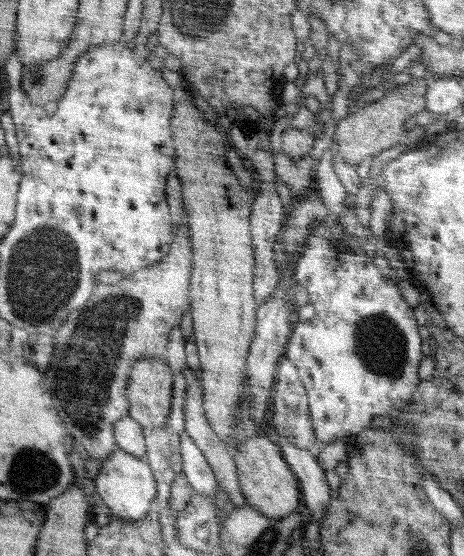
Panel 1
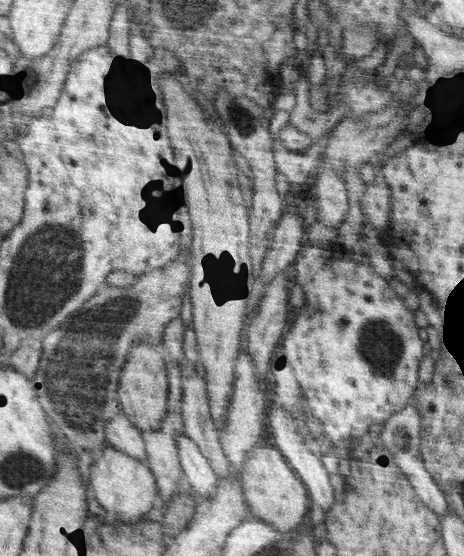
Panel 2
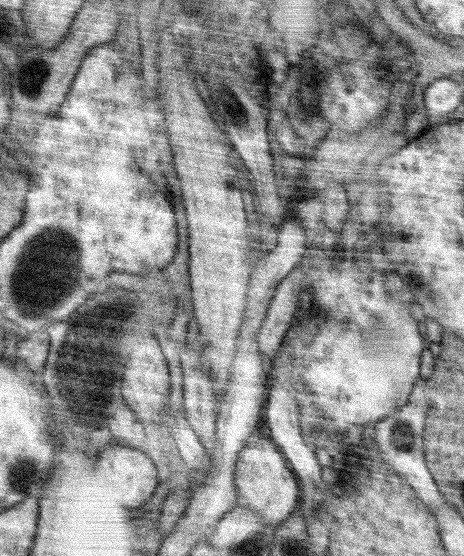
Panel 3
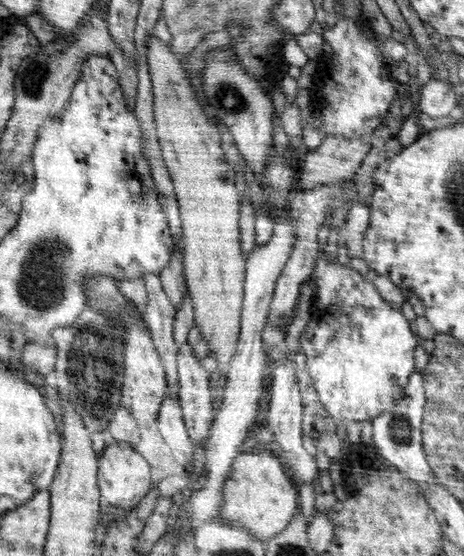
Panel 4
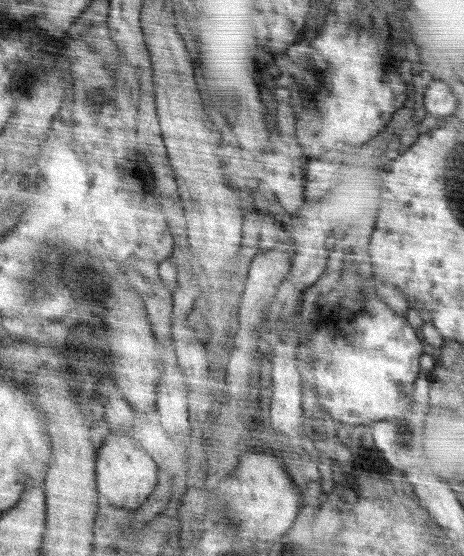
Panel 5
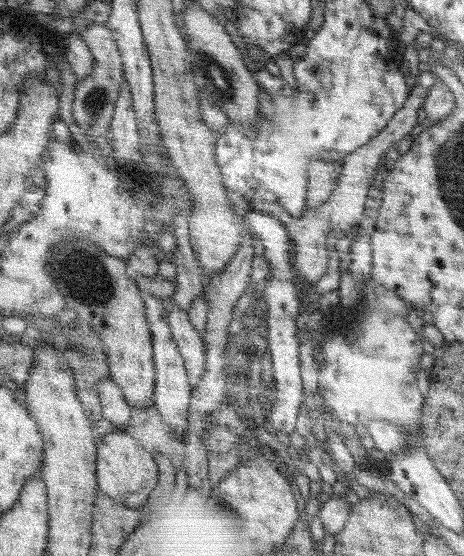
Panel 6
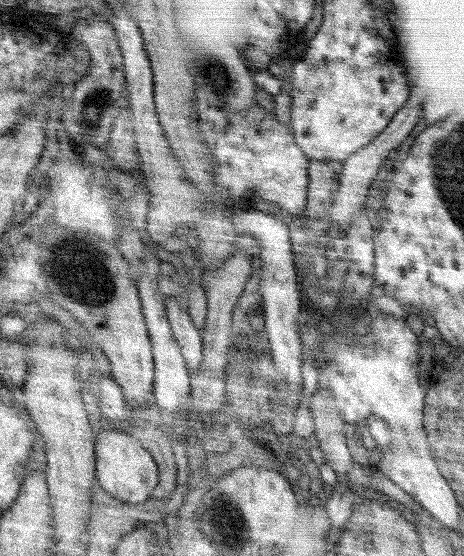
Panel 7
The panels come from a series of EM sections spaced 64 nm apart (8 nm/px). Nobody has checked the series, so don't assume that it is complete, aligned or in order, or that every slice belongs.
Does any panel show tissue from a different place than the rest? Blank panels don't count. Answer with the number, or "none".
none

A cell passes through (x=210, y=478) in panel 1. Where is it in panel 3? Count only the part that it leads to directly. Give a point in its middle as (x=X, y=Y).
(x=190, y=450)

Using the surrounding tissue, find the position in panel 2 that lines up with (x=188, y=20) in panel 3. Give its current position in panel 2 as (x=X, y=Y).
(x=180, y=24)

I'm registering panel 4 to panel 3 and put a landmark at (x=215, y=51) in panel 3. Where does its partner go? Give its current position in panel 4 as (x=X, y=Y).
(x=220, y=61)

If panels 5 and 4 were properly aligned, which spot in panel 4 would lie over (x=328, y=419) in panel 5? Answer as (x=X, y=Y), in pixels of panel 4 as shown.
(x=327, y=415)

